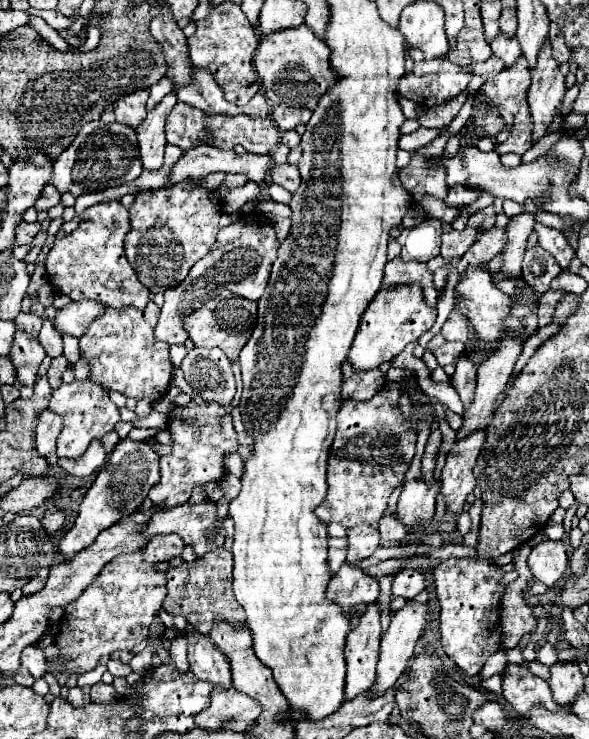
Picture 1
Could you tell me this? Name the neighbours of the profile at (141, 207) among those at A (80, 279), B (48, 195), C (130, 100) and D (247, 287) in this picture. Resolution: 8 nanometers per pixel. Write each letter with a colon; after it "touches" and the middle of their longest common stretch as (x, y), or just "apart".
A: touches (127, 258)
B: apart
C: apart
D: touches (195, 263)

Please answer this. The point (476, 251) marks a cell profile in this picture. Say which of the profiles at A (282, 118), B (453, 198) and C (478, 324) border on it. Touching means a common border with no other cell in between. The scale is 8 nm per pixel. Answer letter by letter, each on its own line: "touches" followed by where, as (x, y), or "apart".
A: apart
B: apart
C: touches (471, 266)

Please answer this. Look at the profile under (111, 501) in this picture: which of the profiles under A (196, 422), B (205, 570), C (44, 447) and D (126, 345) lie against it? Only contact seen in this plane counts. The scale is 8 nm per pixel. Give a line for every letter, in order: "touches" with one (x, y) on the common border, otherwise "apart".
A: touches (159, 478)
B: apart
C: apart
D: apart

